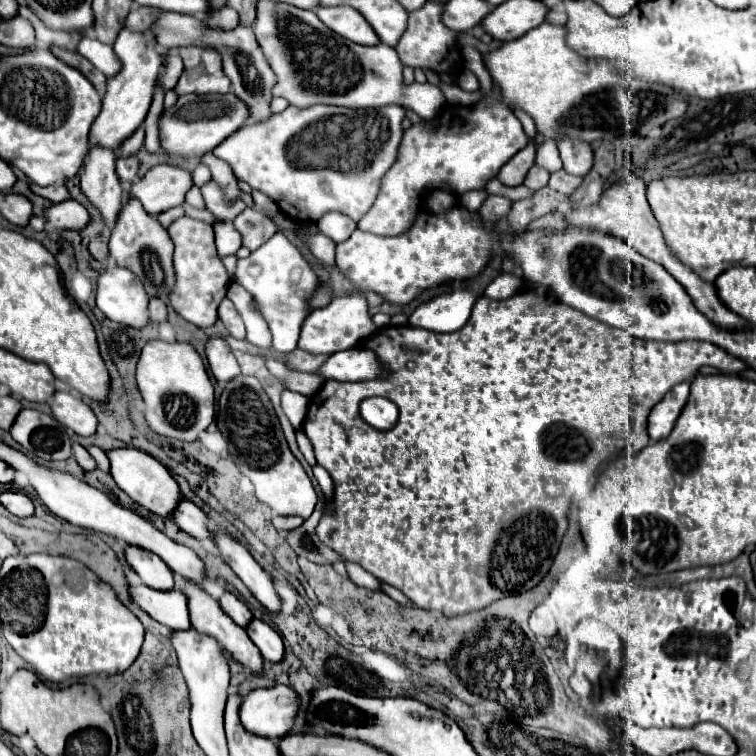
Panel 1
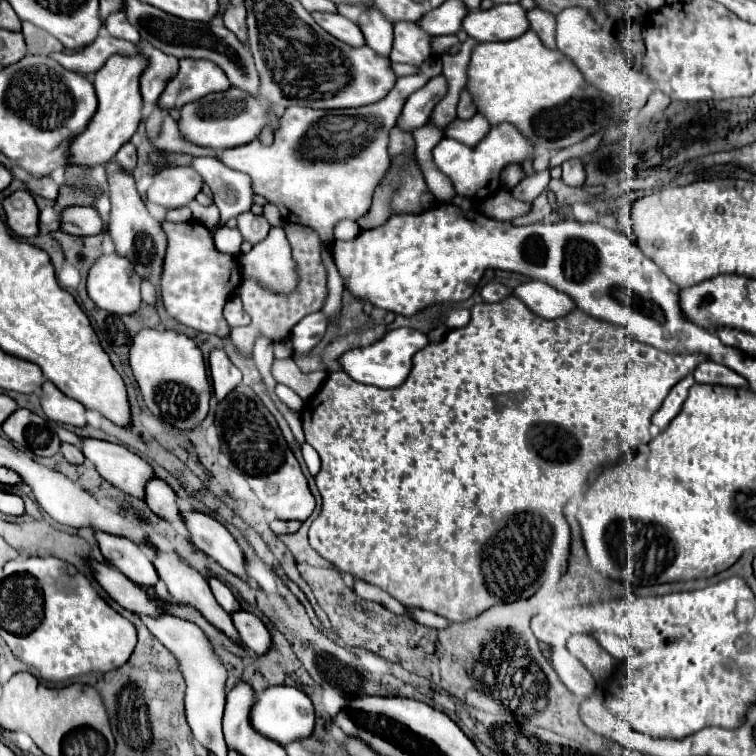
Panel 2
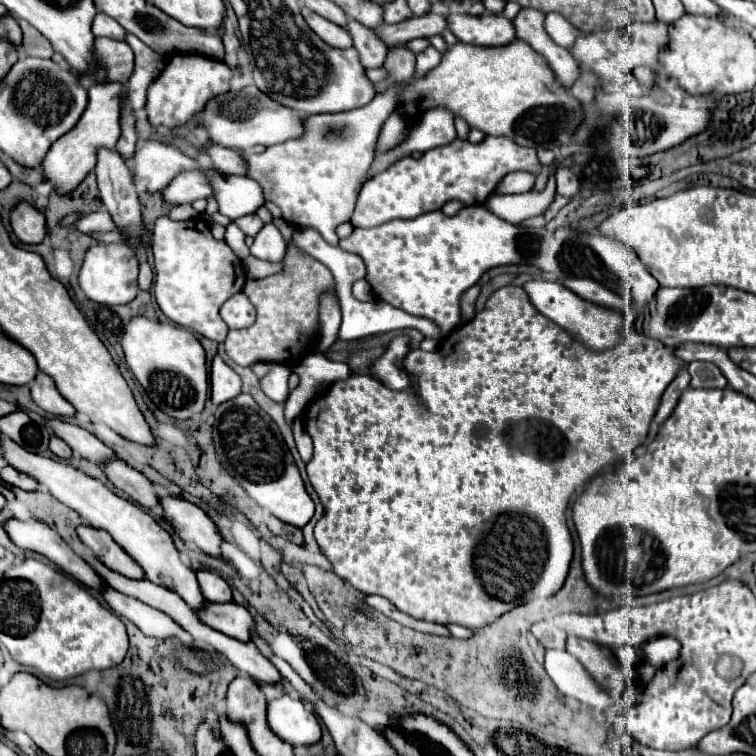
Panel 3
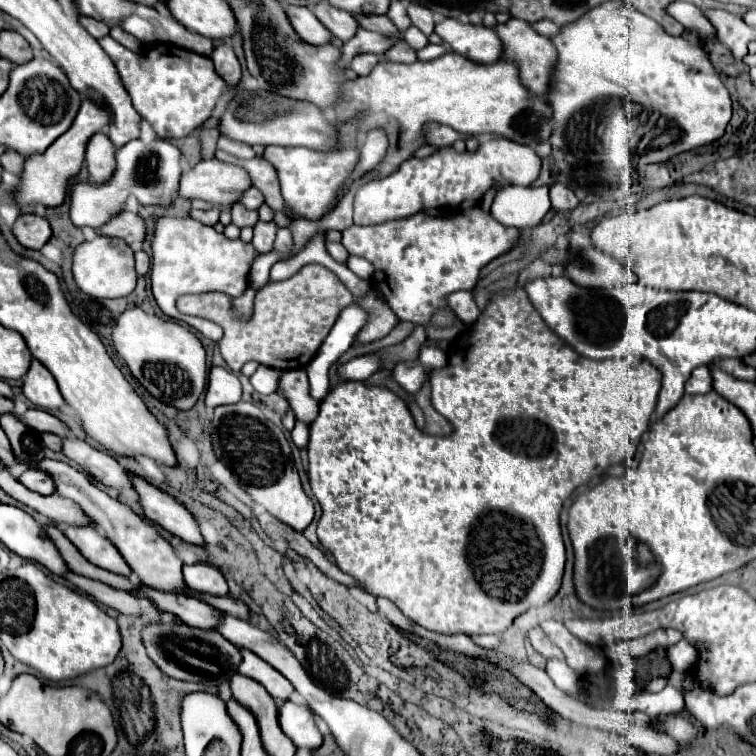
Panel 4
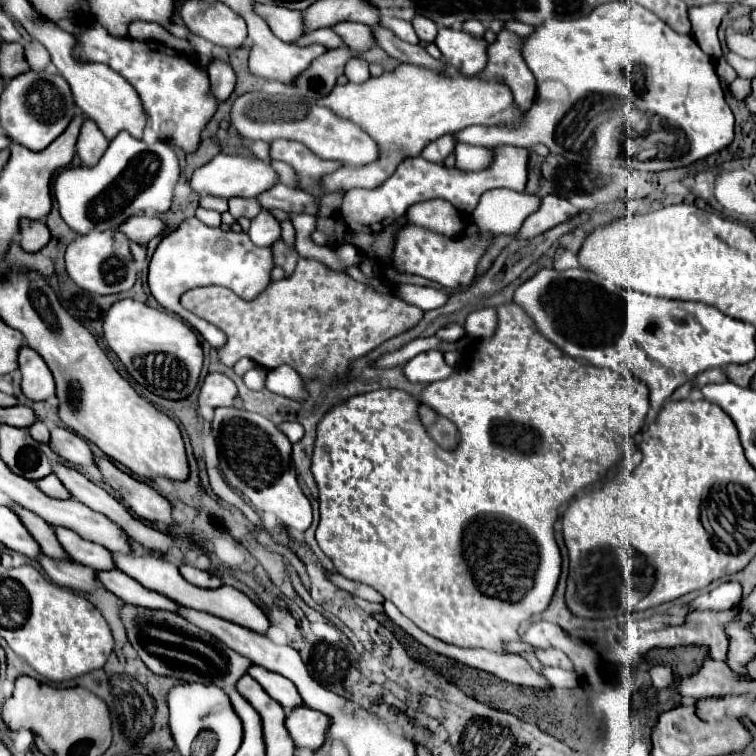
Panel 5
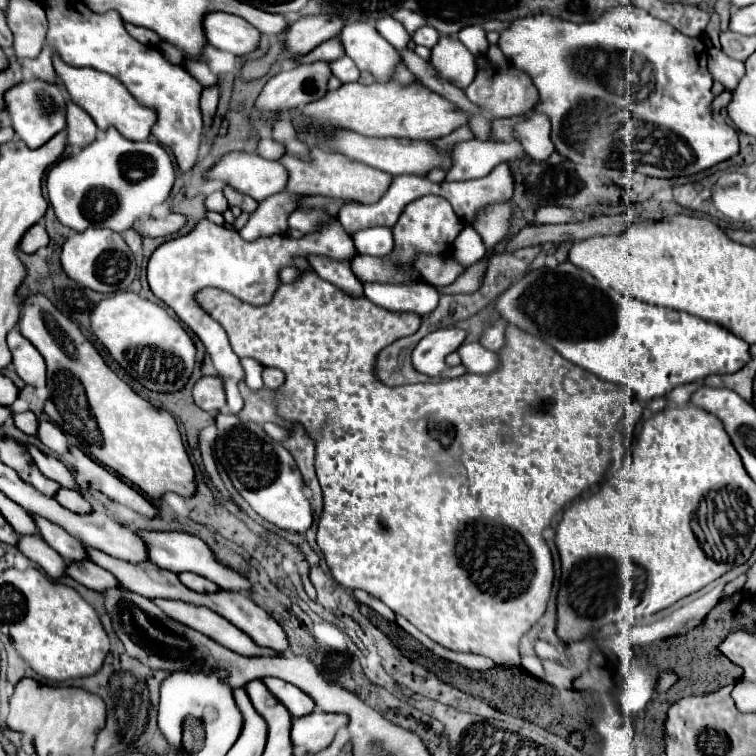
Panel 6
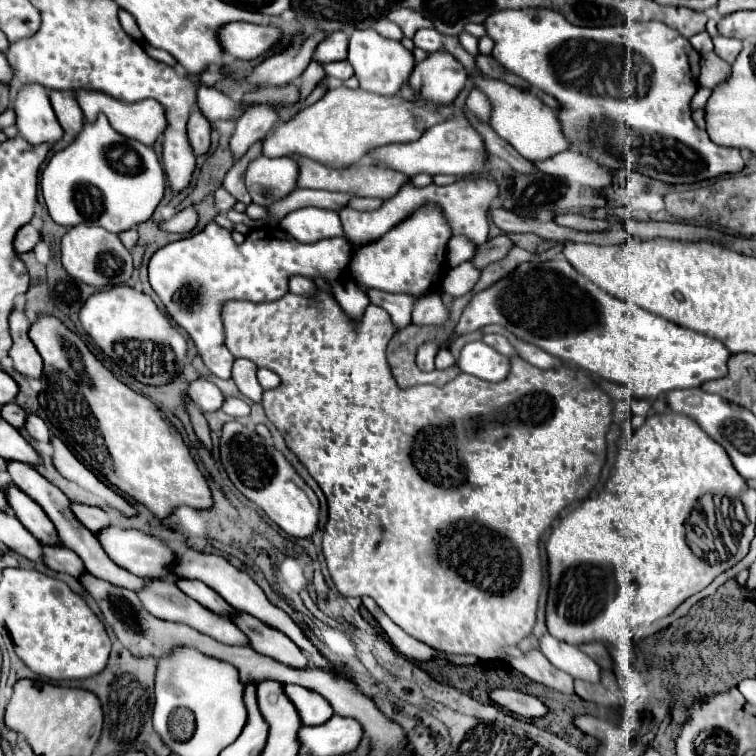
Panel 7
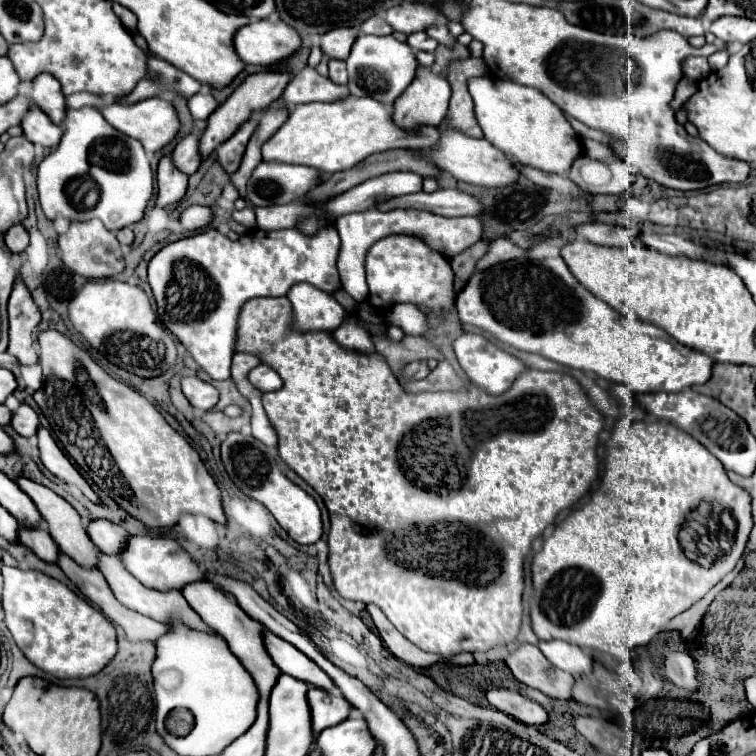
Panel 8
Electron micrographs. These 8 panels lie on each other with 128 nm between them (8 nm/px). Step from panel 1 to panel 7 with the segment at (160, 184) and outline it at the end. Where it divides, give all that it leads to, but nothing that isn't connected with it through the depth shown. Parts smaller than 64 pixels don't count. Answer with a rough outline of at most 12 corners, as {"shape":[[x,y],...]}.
{"shape":[[258,156],[244,172],[254,204],[296,188],[292,158]]}

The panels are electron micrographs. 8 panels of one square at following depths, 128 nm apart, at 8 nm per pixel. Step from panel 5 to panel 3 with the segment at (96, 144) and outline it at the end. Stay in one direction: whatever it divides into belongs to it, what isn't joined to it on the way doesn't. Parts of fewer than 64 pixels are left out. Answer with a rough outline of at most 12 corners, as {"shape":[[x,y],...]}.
{"shape":[[114,150],[98,152],[100,198],[140,260],[152,244],[134,178]]}

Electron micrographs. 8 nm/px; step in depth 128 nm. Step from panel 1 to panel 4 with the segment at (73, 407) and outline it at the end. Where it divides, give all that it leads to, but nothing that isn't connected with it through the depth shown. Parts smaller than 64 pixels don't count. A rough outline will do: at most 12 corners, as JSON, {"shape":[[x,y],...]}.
{"shape":[[32,360],[24,396],[42,410],[60,410],[62,394],[54,376]]}

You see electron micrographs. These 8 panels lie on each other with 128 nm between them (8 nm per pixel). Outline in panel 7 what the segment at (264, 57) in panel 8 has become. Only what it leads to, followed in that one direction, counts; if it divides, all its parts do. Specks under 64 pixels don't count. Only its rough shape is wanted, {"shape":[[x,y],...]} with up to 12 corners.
{"shape":[[230,22],[222,50],[254,60],[280,40],[270,24]]}

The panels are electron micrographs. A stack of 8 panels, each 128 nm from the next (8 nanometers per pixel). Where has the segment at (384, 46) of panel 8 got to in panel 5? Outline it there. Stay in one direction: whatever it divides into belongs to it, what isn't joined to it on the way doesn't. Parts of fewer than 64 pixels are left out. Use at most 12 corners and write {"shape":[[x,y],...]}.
{"shape":[[360,22],[332,28],[350,48],[366,52],[374,44],[372,28]]}

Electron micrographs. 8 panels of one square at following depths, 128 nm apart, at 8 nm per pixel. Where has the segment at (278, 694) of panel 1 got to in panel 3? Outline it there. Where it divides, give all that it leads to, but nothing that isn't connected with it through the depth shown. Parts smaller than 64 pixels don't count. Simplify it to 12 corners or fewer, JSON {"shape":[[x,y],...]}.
{"shape":[[288,694],[268,702],[270,730],[292,746],[320,740],[314,712]]}

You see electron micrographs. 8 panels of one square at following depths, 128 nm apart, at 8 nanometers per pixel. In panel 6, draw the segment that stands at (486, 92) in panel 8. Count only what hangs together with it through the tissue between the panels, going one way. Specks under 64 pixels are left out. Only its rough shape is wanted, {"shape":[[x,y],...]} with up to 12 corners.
{"shape":[[526,114],[516,124],[518,142],[534,160],[554,152],[550,120]]}

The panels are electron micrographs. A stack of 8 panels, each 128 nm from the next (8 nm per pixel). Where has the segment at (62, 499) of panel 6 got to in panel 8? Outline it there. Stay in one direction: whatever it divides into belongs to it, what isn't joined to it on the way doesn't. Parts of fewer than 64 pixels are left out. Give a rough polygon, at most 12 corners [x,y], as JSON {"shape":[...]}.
{"shape":[[102,518],[90,520],[90,540],[118,556],[128,532]]}

